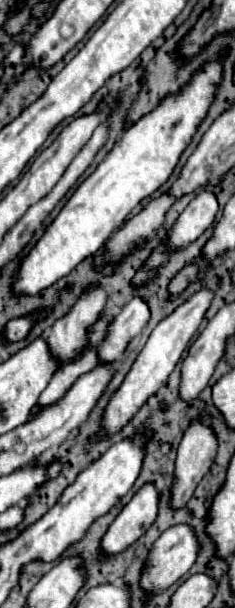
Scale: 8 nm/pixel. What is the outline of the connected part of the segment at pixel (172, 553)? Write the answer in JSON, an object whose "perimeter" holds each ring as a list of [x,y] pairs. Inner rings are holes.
{"perimeter":[[[178,524],[168,528],[148,556],[148,566],[142,574],[142,588],[162,592],[190,570],[200,552],[200,542],[192,526]]]}

